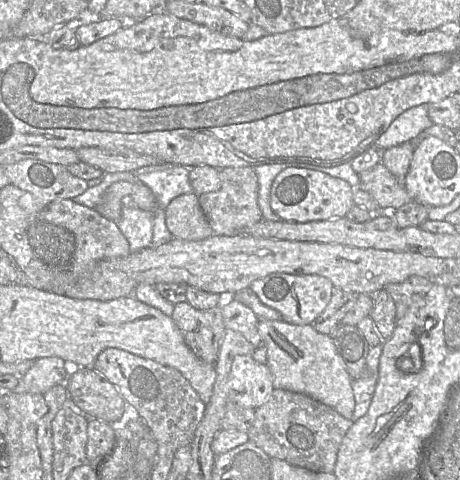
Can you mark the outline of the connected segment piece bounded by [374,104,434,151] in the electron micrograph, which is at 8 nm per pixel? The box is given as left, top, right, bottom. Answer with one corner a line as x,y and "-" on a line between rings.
421,104
400,114
374,143
375,148
384,151
388,148
410,142
434,123
428,115
428,104

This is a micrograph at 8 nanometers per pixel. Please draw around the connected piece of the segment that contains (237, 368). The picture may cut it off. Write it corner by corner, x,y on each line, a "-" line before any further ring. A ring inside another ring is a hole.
252,355
234,357
227,381
227,401
257,409
273,391
273,375
268,364
256,362

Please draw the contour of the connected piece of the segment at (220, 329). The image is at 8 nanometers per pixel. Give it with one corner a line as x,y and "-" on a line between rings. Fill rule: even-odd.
187,301
177,303
174,304
171,318
183,333
184,340
189,348
204,362
215,364
226,330
220,305
208,310
198,310
191,306

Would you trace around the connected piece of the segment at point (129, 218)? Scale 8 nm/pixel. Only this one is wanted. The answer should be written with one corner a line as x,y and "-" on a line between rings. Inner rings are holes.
133,195
124,199
124,207
116,225
127,239
130,252
136,252
152,246
153,212
141,210
133,206

